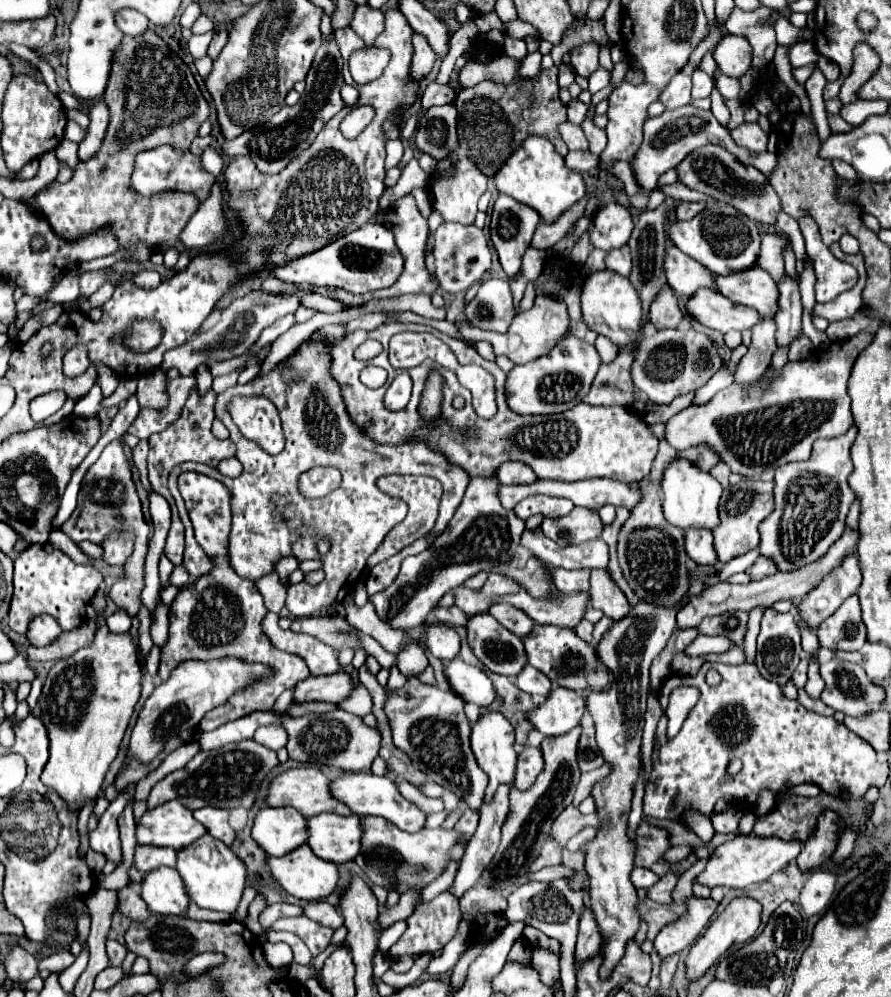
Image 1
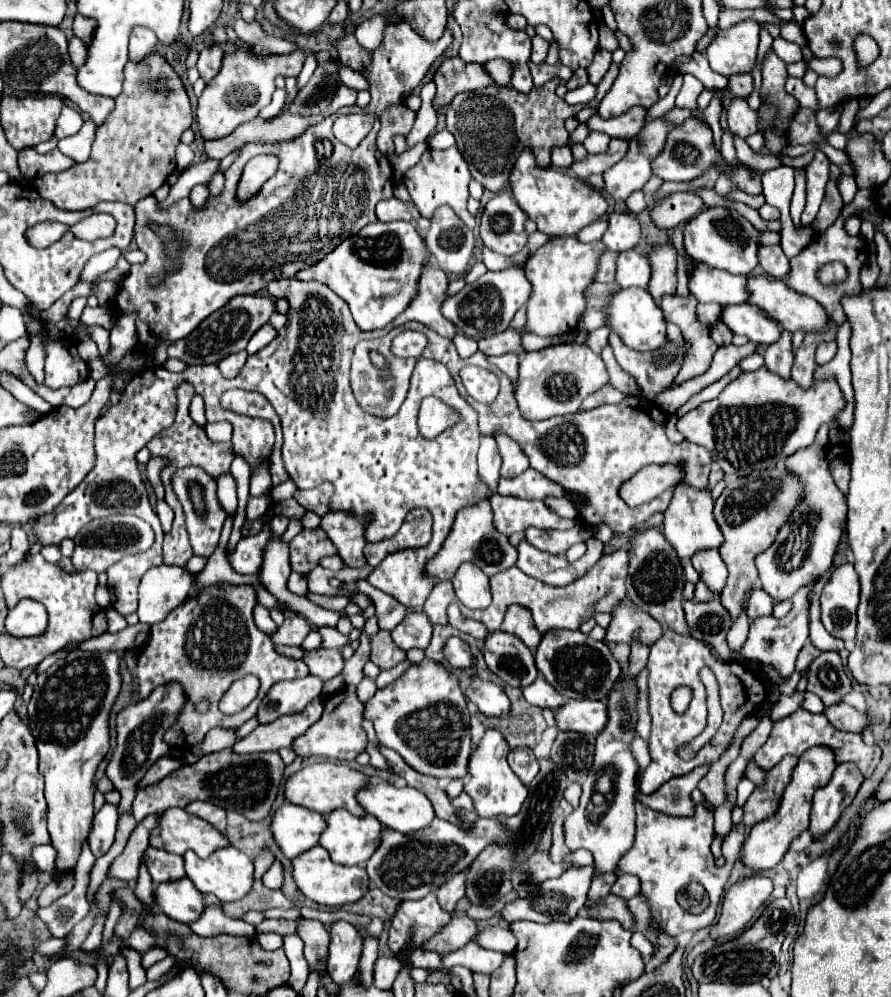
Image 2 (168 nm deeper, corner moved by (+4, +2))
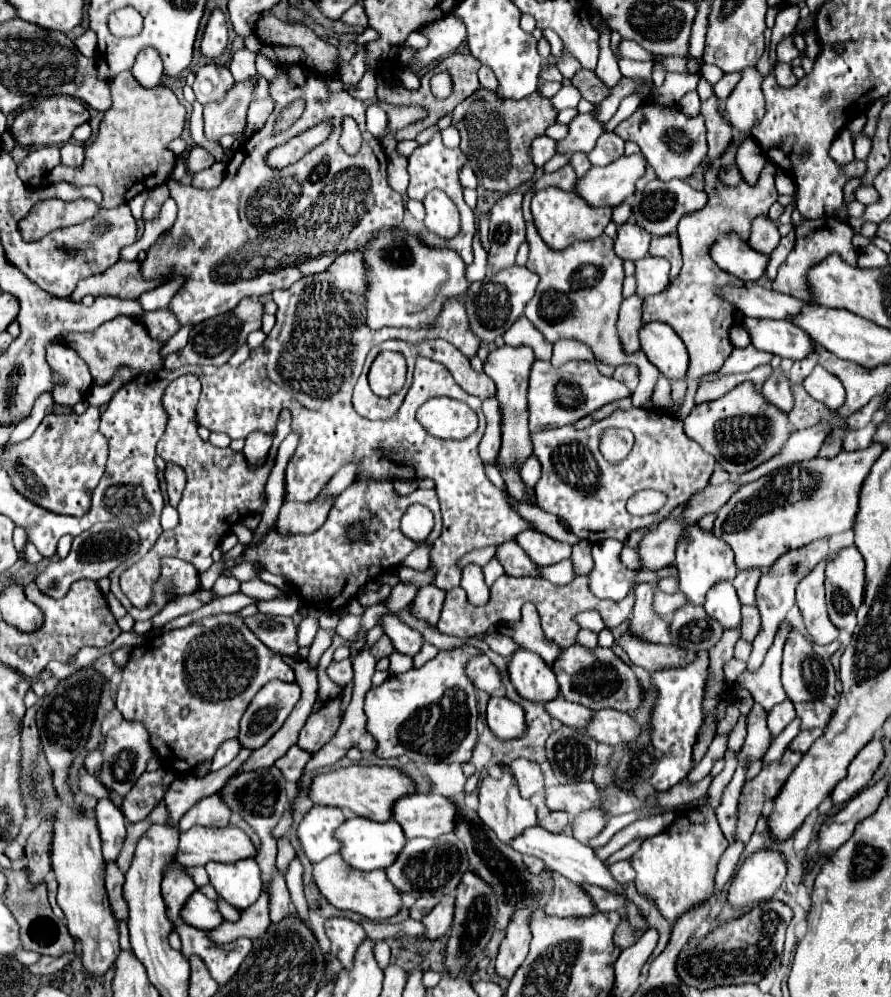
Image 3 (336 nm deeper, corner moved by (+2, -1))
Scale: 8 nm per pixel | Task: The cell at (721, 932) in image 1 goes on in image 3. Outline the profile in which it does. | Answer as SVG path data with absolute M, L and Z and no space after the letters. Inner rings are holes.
M760 848L736 870L728 888L728 902L736 908L750 908L770 900L786 876L786 862L780 850Z

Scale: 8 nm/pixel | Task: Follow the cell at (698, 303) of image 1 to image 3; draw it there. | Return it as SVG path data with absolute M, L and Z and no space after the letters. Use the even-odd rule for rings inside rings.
M744 318L744 326L748 328L752 344L758 350L776 354L780 358L804 360L816 350L816 342L790 320Z

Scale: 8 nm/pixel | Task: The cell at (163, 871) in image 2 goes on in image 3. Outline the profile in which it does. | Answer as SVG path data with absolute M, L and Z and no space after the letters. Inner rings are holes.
M172 864L166 872L164 872L164 880L162 880L162 896L166 902L166 914L168 920L174 924L178 924L180 912L186 904L186 900L192 896L192 892L196 890L196 884L192 882L192 878L182 870L182 866Z

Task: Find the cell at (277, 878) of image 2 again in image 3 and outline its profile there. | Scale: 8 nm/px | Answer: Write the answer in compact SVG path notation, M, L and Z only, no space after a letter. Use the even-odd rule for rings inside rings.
M288 836L278 838L276 867L280 872L282 872L282 874L286 872L286 868L288 868L288 864L290 864L290 860L292 860L294 856L296 856L296 852L294 852L294 848L292 848L292 844L290 844Z

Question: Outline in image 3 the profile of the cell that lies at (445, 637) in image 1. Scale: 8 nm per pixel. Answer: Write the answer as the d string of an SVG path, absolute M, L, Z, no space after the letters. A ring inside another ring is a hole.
M480 654L480 656L472 656L468 666L466 666L466 672L468 672L468 678L474 682L474 686L478 690L484 690L488 694L494 694L500 690L500 682L502 682L502 676L498 672L498 668L490 662L490 658L486 654Z

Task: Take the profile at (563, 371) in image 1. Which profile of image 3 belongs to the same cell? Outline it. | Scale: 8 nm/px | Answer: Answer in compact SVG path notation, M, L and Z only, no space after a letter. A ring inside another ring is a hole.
M536 360L530 372L530 388L528 388L530 432L576 424L580 418L596 412L598 408L630 396L632 392L622 382L602 376L592 362L572 360L560 368L554 368L550 362Z

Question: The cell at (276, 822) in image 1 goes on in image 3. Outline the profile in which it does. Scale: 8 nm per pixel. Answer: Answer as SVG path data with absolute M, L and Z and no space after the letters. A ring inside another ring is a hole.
M314 806L304 816L302 824L298 826L298 836L310 862L318 862L330 854L340 852L340 844L334 832L344 820L344 812L330 806Z

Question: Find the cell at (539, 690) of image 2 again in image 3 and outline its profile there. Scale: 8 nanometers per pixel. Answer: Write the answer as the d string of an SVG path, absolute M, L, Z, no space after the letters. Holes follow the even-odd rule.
M562 696L546 702L544 708L552 718L560 720L566 726L574 726L574 728L580 728L580 730L584 730L592 720L592 712L588 708L582 708L580 704L568 702Z

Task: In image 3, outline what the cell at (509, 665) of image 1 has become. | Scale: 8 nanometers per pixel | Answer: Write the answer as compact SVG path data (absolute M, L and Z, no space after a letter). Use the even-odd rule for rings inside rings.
M518 650L510 662L510 680L518 694L530 702L546 702L560 696L554 670L534 652Z

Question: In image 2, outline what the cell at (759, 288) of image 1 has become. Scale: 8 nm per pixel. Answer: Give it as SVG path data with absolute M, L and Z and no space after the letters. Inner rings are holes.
M748 277L748 293L752 293L750 303L764 309L768 315L776 317L776 321L780 321L780 325L784 325L788 331L816 331L822 329L830 319L826 315L826 311L822 309L820 303L816 303L814 299L796 293L794 289L790 289L786 283L782 281L770 281L768 277Z

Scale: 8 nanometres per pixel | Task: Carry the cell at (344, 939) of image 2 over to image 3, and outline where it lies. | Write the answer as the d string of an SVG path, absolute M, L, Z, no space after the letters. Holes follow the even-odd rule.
M336 916L336 918L328 918L326 920L326 936L332 942L330 952L338 956L340 964L344 968L350 968L354 962L354 952L358 948L358 944L364 942L366 932L362 930L362 926L346 916Z

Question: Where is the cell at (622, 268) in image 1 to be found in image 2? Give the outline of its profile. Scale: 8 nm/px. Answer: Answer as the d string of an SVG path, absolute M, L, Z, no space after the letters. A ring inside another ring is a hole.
M634 249L620 253L616 259L616 281L620 287L646 287L650 281L648 257L634 253Z

